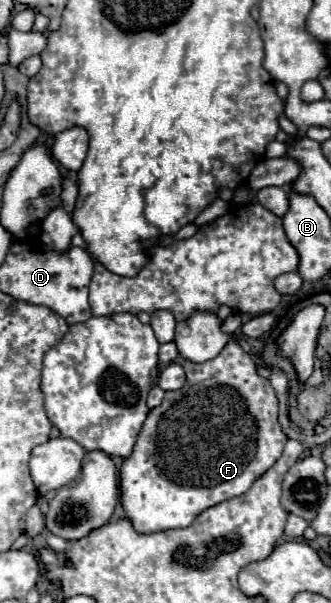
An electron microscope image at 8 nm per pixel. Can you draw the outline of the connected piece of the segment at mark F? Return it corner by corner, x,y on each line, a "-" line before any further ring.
231,339
215,359
205,363
185,361
183,369
187,383
177,391
167,391
163,403
149,411
133,453
123,459
119,469
121,505
137,533
187,527
201,511
243,495
281,457
287,443
287,435
277,419
277,395
271,383
257,373
255,361
237,341

